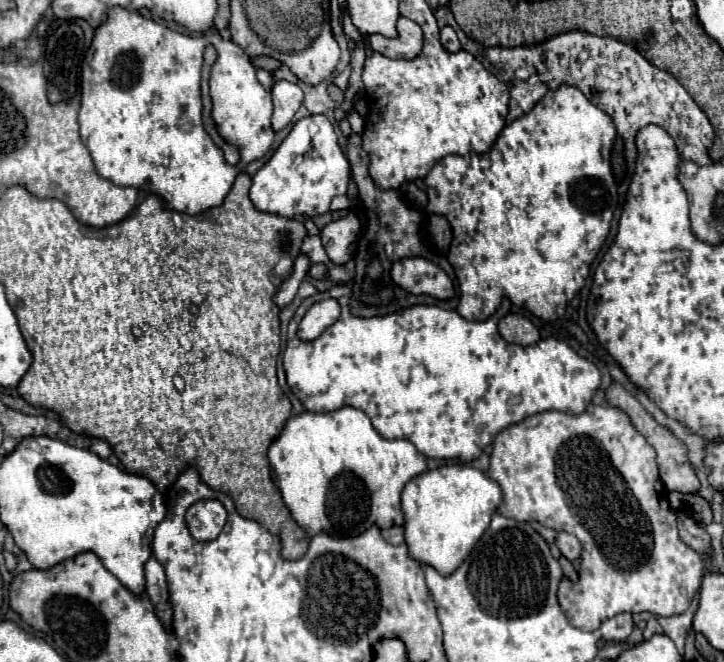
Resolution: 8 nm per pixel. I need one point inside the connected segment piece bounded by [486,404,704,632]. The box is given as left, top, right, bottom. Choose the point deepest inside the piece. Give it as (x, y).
(591, 474)

